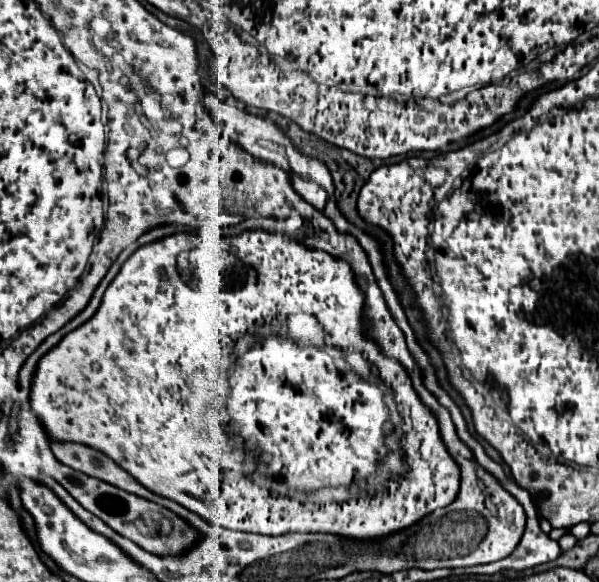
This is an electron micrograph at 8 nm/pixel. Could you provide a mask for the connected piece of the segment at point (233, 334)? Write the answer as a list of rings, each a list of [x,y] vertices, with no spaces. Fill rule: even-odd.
[[[258,229],[258,231],[246,231],[246,233],[242,233],[242,235],[238,235],[238,237],[232,237],[232,249],[230,249],[230,255],[228,255],[228,253],[226,253],[226,261],[222,261],[222,263],[224,263],[224,265],[222,265],[222,269],[220,269],[220,271],[218,271],[218,281],[220,281],[220,283],[218,283],[218,285],[190,285],[190,283],[186,283],[186,277],[178,277],[178,269],[174,269],[174,235],[172,235],[172,237],[166,237],[166,239],[160,239],[160,241],[154,241],[154,243],[150,243],[150,245],[144,245],[144,247],[140,247],[140,249],[138,249],[138,251],[136,251],[136,253],[134,253],[134,255],[132,255],[132,257],[130,257],[130,259],[128,259],[128,261],[126,261],[126,263],[124,263],[124,265],[122,265],[122,269],[120,269],[120,273],[118,273],[118,277],[114,277],[114,281],[112,281],[112,283],[110,283],[110,287],[108,287],[108,289],[106,289],[106,293],[104,293],[104,299],[102,299],[102,305],[100,305],[100,307],[98,307],[98,313],[94,313],[94,317],[92,317],[92,319],[90,319],[90,321],[86,321],[86,323],[84,323],[84,325],[82,325],[82,327],[78,327],[78,329],[74,329],[74,331],[72,331],[72,333],[68,333],[68,335],[66,335],[66,337],[64,337],[64,339],[62,339],[62,341],[60,341],[60,343],[58,343],[58,345],[56,345],[56,347],[54,347],[54,349],[50,349],[50,351],[48,351],[48,353],[46,353],[46,355],[44,355],[44,357],[42,357],[42,359],[40,359],[40,363],[38,363],[38,369],[36,369],[36,373],[34,373],[34,381],[32,381],[32,393],[30,393],[30,405],[32,405],[32,411],[34,411],[34,413],[36,413],[36,415],[38,415],[38,417],[40,417],[40,421],[42,421],[42,423],[44,423],[44,425],[46,425],[46,431],[48,431],[48,435],[50,435],[50,437],[52,437],[52,439],[58,439],[58,441],[74,441],[74,443],[84,443],[84,445],[90,445],[90,447],[94,447],[94,449],[98,449],[98,451],[108,451],[108,457],[112,457],[112,459],[114,459],[114,461],[118,461],[118,465],[122,465],[122,467],[124,467],[124,469],[126,469],[126,471],[128,471],[128,473],[130,473],[130,475],[132,475],[132,477],[134,477],[134,479],[136,479],[136,481],[138,481],[138,483],[142,483],[142,485],[144,485],[144,487],[146,487],[146,489],[150,489],[150,491],[152,491],[152,493],[158,493],[158,495],[162,495],[162,497],[168,497],[168,499],[172,499],[172,501],[176,501],[176,503],[180,503],[180,505],[184,505],[184,507],[186,507],[186,509],[190,509],[190,511],[194,511],[194,513],[198,513],[198,515],[200,515],[200,517],[204,517],[204,519],[206,519],[206,521],[210,521],[210,523],[212,523],[212,525],[216,525],[216,527],[224,527],[224,529],[232,529],[232,531],[248,531],[248,533],[260,533],[260,535],[284,535],[284,533],[318,533],[318,531],[322,531],[322,533],[336,533],[336,535],[344,535],[344,537],[354,537],[354,539],[370,539],[370,537],[384,537],[384,535],[388,535],[388,533],[394,533],[394,531],[398,531],[398,529],[404,529],[404,527],[408,527],[408,525],[412,525],[412,523],[416,523],[416,519],[422,519],[422,517],[424,517],[424,515],[426,515],[426,513],[432,513],[432,511],[434,511],[434,509],[440,509],[440,507],[446,507],[446,505],[450,505],[450,503],[452,503],[452,501],[454,501],[454,499],[456,499],[456,495],[458,495],[458,483],[460,483],[460,469],[458,469],[458,465],[456,465],[456,463],[454,463],[454,459],[452,459],[452,457],[450,457],[450,453],[448,453],[448,451],[446,451],[446,447],[444,447],[444,443],[442,443],[442,439],[440,439],[440,433],[438,433],[438,423],[436,423],[436,419],[434,419],[434,415],[432,415],[432,413],[430,413],[430,409],[426,409],[426,407],[424,407],[424,405],[422,405],[422,403],[420,403],[420,401],[418,401],[418,395],[416,395],[416,393],[414,393],[414,389],[412,389],[412,385],[410,385],[410,379],[408,379],[408,375],[406,375],[406,371],[404,371],[404,367],[402,367],[402,365],[398,365],[398,361],[394,361],[394,359],[388,359],[388,357],[382,357],[382,355],[380,355],[380,353],[378,353],[378,347],[376,347],[376,345],[374,345],[374,343],[372,343],[372,341],[366,341],[366,337],[362,337],[362,329],[364,329],[364,327],[362,327],[362,321],[360,321],[360,315],[362,315],[362,305],[364,305],[364,295],[362,295],[362,291],[360,291],[360,289],[358,289],[358,285],[356,285],[356,281],[354,281],[354,277],[352,277],[352,271],[350,271],[350,265],[348,265],[348,263],[346,263],[346,261],[340,261],[340,259],[334,259],[334,257],[330,257],[330,255],[328,255],[328,253],[324,253],[324,251],[314,251],[314,249],[306,249],[306,247],[304,247],[304,245],[298,245],[298,243],[296,243],[296,241],[290,241],[290,239],[286,239],[286,237],[282,237],[282,235],[272,235],[272,233],[266,233],[266,231],[260,231],[260,229]],[[299,311],[304,311],[304,313],[310,313],[310,315],[314,315],[314,317],[316,317],[316,319],[318,319],[318,323],[320,323],[320,325],[322,325],[322,329],[324,329],[324,343],[326,343],[326,345],[330,345],[330,347],[338,347],[338,349],[342,349],[342,351],[344,351],[344,353],[360,353],[360,355],[364,355],[364,359],[368,359],[368,361],[370,361],[370,363],[374,363],[374,367],[376,367],[376,373],[378,373],[378,377],[380,377],[380,379],[382,379],[382,381],[384,381],[384,385],[386,385],[386,387],[388,387],[388,389],[390,389],[390,391],[392,391],[392,395],[394,395],[394,399],[396,399],[396,403],[398,403],[398,411],[400,411],[400,415],[402,415],[402,425],[400,425],[400,427],[402,427],[402,437],[400,437],[400,439],[398,439],[398,447],[400,447],[400,449],[402,449],[402,453],[404,453],[404,475],[402,475],[402,477],[398,477],[398,479],[392,479],[392,481],[388,481],[388,483],[384,483],[384,487],[386,487],[386,489],[388,489],[388,491],[386,491],[386,493],[376,493],[376,495],[368,495],[368,491],[366,491],[366,489],[362,489],[362,491],[360,491],[360,495],[356,495],[356,497],[350,497],[350,499],[346,499],[346,501],[342,501],[342,503],[336,503],[336,501],[330,501],[330,503],[320,503],[320,501],[318,501],[318,499],[316,499],[316,495],[312,495],[312,493],[313,493],[313,492],[316,492],[316,491],[318,491],[318,490],[320,490],[320,489],[322,489],[322,487],[328,487],[328,485],[342,485],[342,487],[352,487],[352,483],[354,483],[354,481],[356,481],[356,479],[358,479],[358,481],[364,481],[364,479],[366,479],[366,477],[368,477],[368,475],[370,475],[370,473],[372,473],[372,471],[374,471],[374,449],[380,449],[380,439],[384,439],[384,437],[386,437],[386,435],[388,435],[388,433],[390,433],[390,419],[388,419],[388,409],[386,409],[386,407],[382,407],[382,391],[380,391],[380,383],[378,383],[378,379],[370,379],[370,381],[366,381],[366,379],[360,379],[360,377],[358,377],[358,375],[354,375],[354,373],[352,373],[352,371],[350,371],[350,367],[348,367],[348,365],[346,365],[346,355],[342,355],[342,351],[338,351],[338,349],[326,349],[326,351],[322,351],[322,349],[318,349],[318,347],[310,347],[310,349],[298,349],[298,347],[294,347],[294,345],[290,345],[290,343],[280,343],[280,341],[278,341],[278,339],[274,339],[274,337],[266,337],[266,336],[268,336],[268,335],[269,335],[269,333],[270,333],[270,334],[271,334],[271,328],[273,328],[273,327],[274,327],[274,326],[276,326],[276,327],[278,327],[278,325],[279,325],[279,323],[280,323],[280,321],[284,321],[284,317],[286,317],[286,315],[292,315],[292,313],[297,313],[297,312],[299,312]],[[256,323],[260,323],[260,329],[262,329],[262,335],[264,335],[264,337],[266,337],[266,339],[264,339],[264,343],[262,343],[262,345],[264,345],[264,347],[260,347],[260,345],[258,345],[258,347],[252,347],[252,349],[250,349],[250,351],[242,351],[242,347],[240,347],[240,349],[236,349],[236,345],[238,345],[238,341],[240,341],[240,339],[242,339],[242,337],[244,337],[244,335],[246,335],[246,333],[254,333],[254,325],[256,325]],[[234,435],[240,435],[240,437],[244,437],[244,443],[240,443],[240,441],[238,441],[238,439],[236,439],[236,437],[234,437]],[[246,441],[250,441],[250,445],[254,445],[254,449],[258,449],[258,453],[260,453],[260,457],[266,457],[266,453],[270,453],[270,461],[264,461],[264,465],[266,465],[266,467],[268,467],[268,472],[269,472],[269,473],[266,473],[266,477],[273,477],[273,475],[272,475],[272,474],[274,474],[274,472],[278,472],[278,473],[280,473],[280,475],[282,475],[282,477],[284,477],[284,479],[286,479],[286,481],[284,481],[284,483],[282,483],[282,485],[284,485],[284,487],[280,487],[280,483],[272,483],[272,481],[268,481],[268,479],[266,479],[266,481],[262,481],[262,483],[256,483],[256,481],[252,481],[252,475],[254,475],[254,473],[256,473],[256,471],[258,471],[258,453],[252,453],[252,451],[250,451],[250,447],[248,447],[248,443],[246,443]]]

